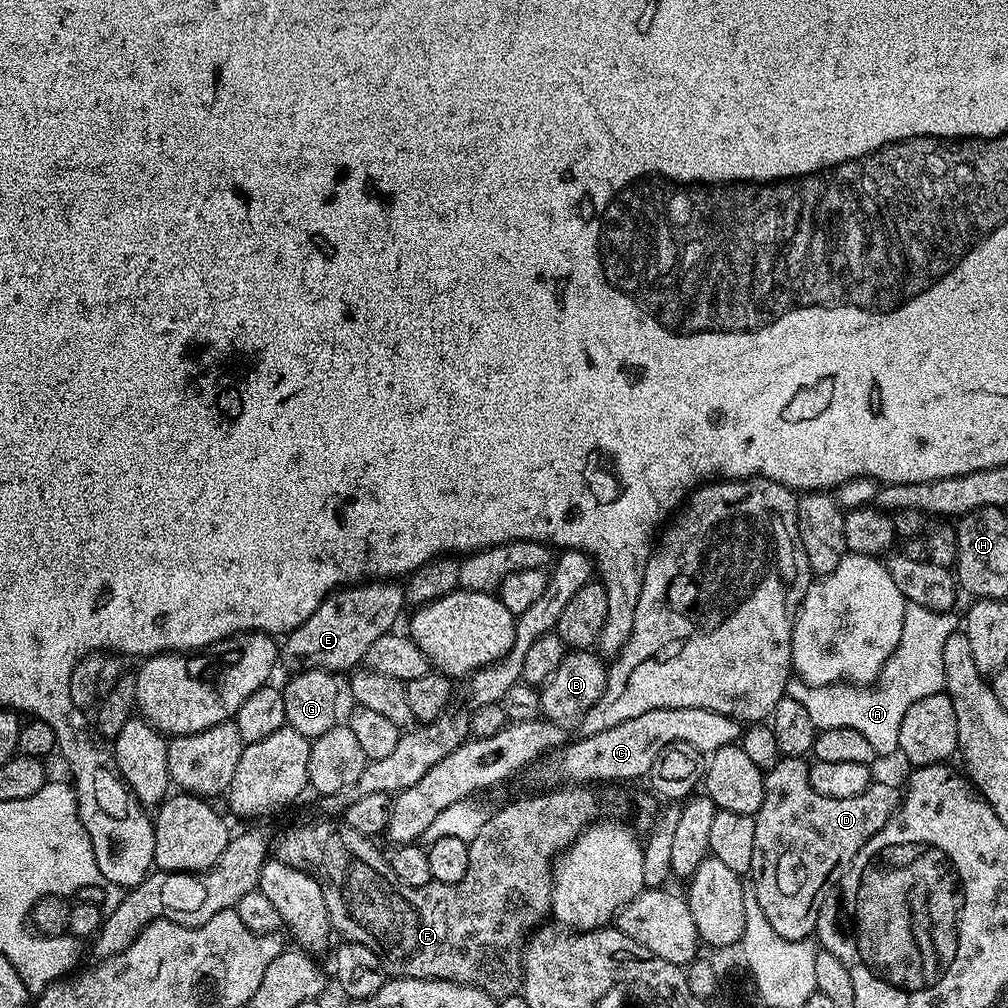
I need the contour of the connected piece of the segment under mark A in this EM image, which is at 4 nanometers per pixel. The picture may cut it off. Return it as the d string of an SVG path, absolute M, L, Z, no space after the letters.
M908 604L904 610L902 638L898 638L894 654L890 654L890 658L882 666L880 676L871 686L841 682L813 688L810 684L800 682L797 683L797 688L795 685L791 689L791 699L806 706L806 714L810 714L810 722L814 722L817 730L849 727L870 742L877 757L883 758L891 752L895 753L906 710L922 698L944 692L942 650L947 638L958 628L952 615L951 611L935 612L926 606Z

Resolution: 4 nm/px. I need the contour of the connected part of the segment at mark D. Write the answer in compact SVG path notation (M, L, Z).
M786 756L781 758L775 766L767 769L763 773L765 793L762 797L761 808L754 815L754 852L752 867L750 869L750 877L752 876L750 884L751 887L756 889L758 906L762 906L762 910L766 914L770 926L774 926L774 930L778 930L778 934L789 938L808 938L815 933L818 914L820 913L820 908L824 905L824 901L833 895L834 889L846 874L846 870L854 862L858 850L862 850L862 846L866 846L866 842L870 842L870 838L874 838L874 834L878 834L878 830L882 830L882 826L886 826L886 822L895 814L902 799L901 789L896 789L892 784L878 784L878 782L872 782L868 788L862 790L860 794L855 794L854 797L834 798L823 796L816 792L814 786L811 785L811 780L808 777L809 767L810 764L807 759L799 756Z

